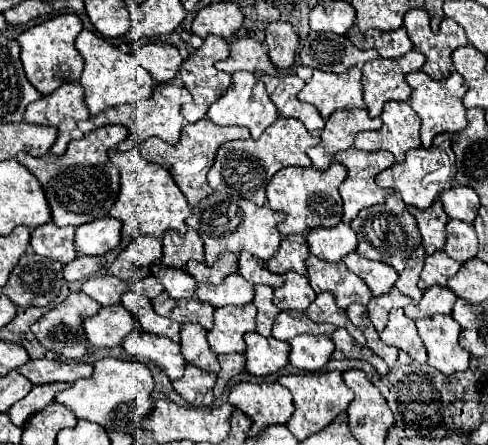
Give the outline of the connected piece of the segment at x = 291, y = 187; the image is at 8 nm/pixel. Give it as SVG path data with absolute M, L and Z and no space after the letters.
M332 163L326 171L318 171L314 167L284 167L272 177L266 189L268 205L274 211L286 213L286 221L278 225L282 235L290 233L306 233L314 227L332 227L342 221L342 199L338 193L340 183L346 179L346 167L340 163Z

